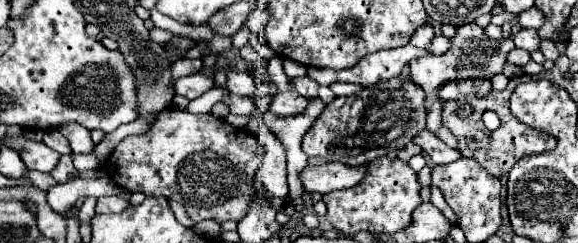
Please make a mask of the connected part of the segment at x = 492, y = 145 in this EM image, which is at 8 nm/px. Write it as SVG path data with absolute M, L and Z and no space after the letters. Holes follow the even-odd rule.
M509 85L505 91L491 91L489 97L475 99L475 103L471 103L473 113L471 113L471 117L465 117L465 119L457 115L457 107L451 107L449 103L443 105L443 125L457 137L457 141L461 145L459 147L461 155L479 161L479 165L485 167L487 173L493 177L501 177L503 173L507 173L523 155L545 153L545 151L555 149L555 145L557 145L557 141L553 137L541 135L539 131L535 131L535 129L531 129L515 119L515 115L509 109L511 91L513 91L513 87ZM487 109L493 109L501 119L501 125L497 131L489 131L481 121L481 113Z

